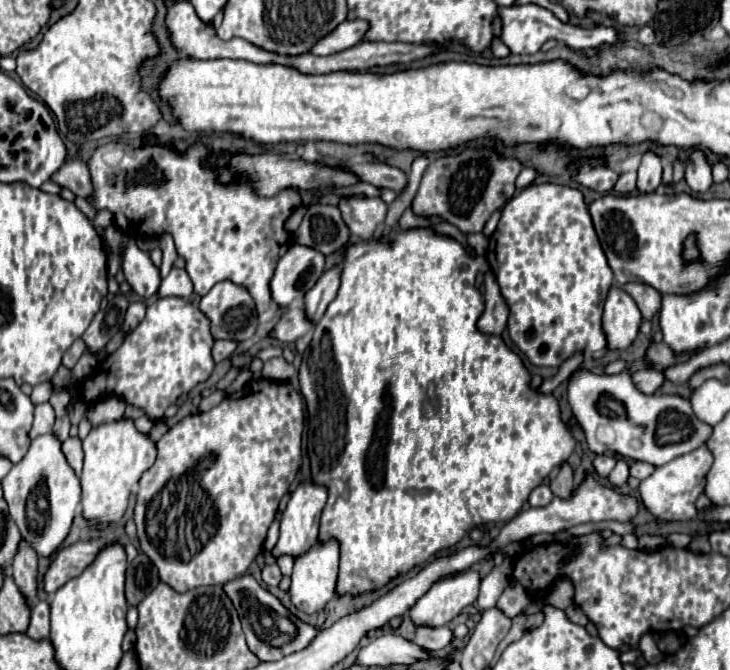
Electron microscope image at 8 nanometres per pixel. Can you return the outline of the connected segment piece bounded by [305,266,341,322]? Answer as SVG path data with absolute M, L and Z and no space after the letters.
M333 266L331 270L323 272L323 276L317 280L317 284L307 292L305 310L313 322L317 322L325 314L325 308L335 298L337 290L339 290L339 278L341 278L341 268Z

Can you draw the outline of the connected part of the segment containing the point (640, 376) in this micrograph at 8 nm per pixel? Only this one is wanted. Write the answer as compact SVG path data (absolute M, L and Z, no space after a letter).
M639 370L633 374L633 384L643 394L653 394L663 384L663 374L657 370Z

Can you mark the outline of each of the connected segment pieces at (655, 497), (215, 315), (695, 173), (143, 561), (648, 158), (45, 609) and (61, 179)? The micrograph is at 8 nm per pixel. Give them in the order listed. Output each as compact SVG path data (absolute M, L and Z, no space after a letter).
M701 446L693 452L681 454L671 462L659 466L639 486L643 504L661 520L693 520L697 516L695 500L705 490L705 476L711 464L713 464L713 454L707 450L707 446Z
M229 280L217 282L199 302L211 320L213 338L243 342L255 334L257 312L251 294Z
M695 150L691 154L691 160L685 170L685 180L693 192L705 192L713 184L711 182L711 166L707 164L701 150Z
M141 552L127 568L125 596L131 606L137 606L155 586L159 584L159 574L155 564Z
M645 152L639 166L637 190L639 192L655 192L661 186L661 158L653 152Z
M37 602L31 608L31 622L27 628L27 636L33 640L45 640L49 636L49 604Z
M69 160L59 172L53 174L53 182L57 182L63 188L69 188L81 198L89 198L93 194L93 184L89 180L89 168L85 160Z

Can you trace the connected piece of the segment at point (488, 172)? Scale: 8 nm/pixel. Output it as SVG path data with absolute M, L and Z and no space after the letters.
M465 148L459 154L441 156L429 164L411 208L417 216L441 216L463 234L481 232L489 216L503 208L515 194L515 178L519 170L521 164L515 158L501 158L489 148Z

